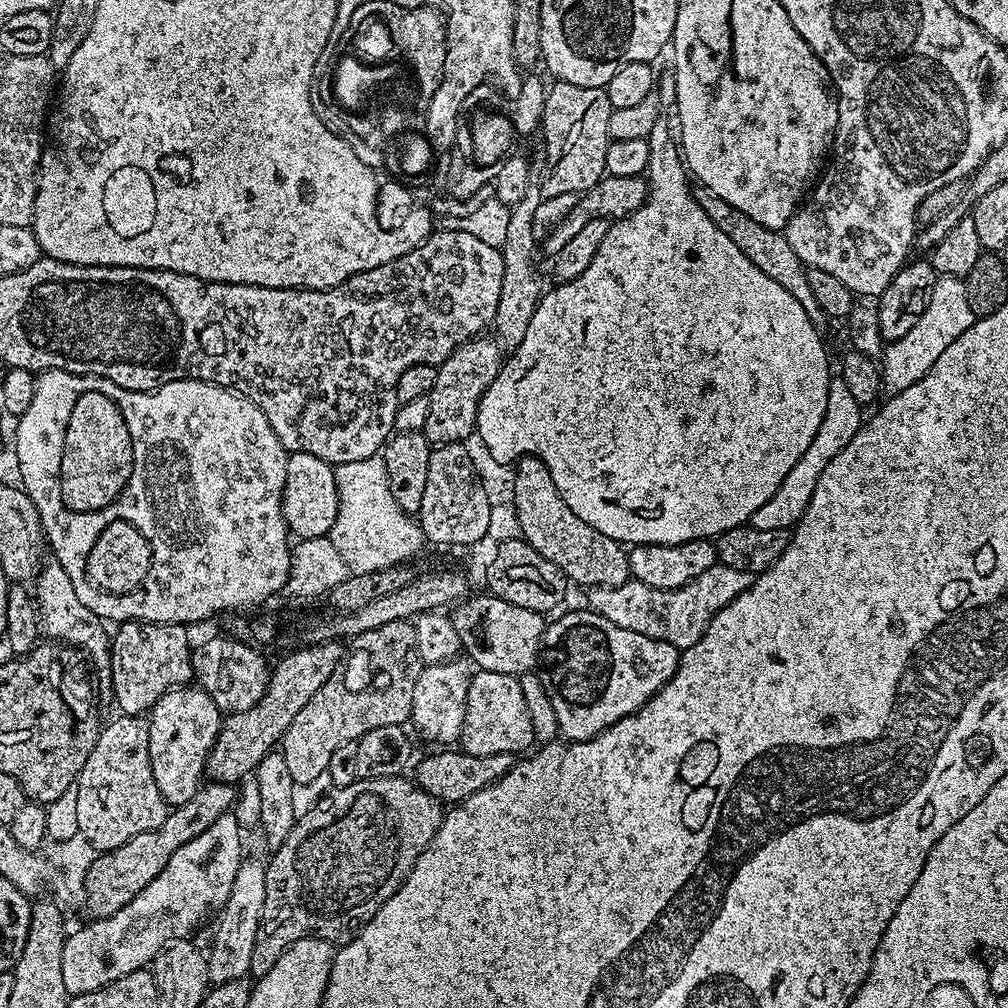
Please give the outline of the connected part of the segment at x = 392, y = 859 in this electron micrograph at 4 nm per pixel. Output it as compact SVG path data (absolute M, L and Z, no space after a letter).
M399 774L390 777L359 779L350 786L332 788L321 797L308 814L297 819L296 825L290 830L290 838L286 838L286 842L271 853L272 861L269 859L266 864L266 902L262 905L262 922L258 926L258 938L254 942L254 954L250 958L248 967L249 973L253 977L259 978L270 974L270 966L274 966L274 962L278 962L280 955L291 944L299 940L326 940L333 946L348 944L356 937L357 932L363 928L364 924L370 922L370 918L374 918L376 911L404 885L410 870L414 870L414 862L418 862L422 850L426 850L426 846L430 846L430 838L434 838L445 814L445 809L440 801L435 800L430 794L426 794L426 790L419 788L415 779L408 777L407 780L405 776Z

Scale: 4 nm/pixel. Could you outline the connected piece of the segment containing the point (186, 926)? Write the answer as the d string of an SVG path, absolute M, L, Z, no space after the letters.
M229 814L218 818L210 830L198 834L198 838L190 838L178 850L174 850L170 862L142 890L142 894L134 894L122 910L113 916L102 916L93 919L92 924L85 928L80 928L76 933L69 935L64 941L63 950L63 978L66 981L66 990L69 997L81 996L87 992L93 992L99 988L104 988L110 982L122 978L131 972L139 972L147 969L159 957L165 948L189 939L188 936L208 915L219 913L223 908L226 898L230 898L230 890L234 886L234 874L238 874L241 860L245 859L244 844L240 841L242 829L240 823L236 821L235 815Z

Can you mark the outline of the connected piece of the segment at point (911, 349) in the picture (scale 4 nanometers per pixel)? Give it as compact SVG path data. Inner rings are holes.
M937 275L934 294L930 298L930 306L914 322L914 327L902 338L891 341L885 347L882 357L882 384L889 393L895 394L906 390L906 386L914 386L946 354L946 346L950 342L960 340L962 334L975 324L977 316L970 310L970 302L966 294L966 286L959 276Z

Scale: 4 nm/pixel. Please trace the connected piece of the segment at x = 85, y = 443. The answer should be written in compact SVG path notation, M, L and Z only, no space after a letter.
M97 391L80 395L72 411L63 443L62 500L68 509L75 512L97 512L115 503L129 482L133 472L134 434L126 426L117 404Z

